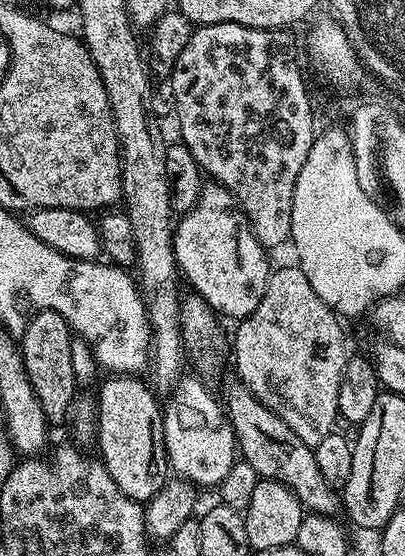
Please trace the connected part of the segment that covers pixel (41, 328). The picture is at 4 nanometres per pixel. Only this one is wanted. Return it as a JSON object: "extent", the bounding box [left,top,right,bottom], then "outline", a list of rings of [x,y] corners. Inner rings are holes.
{"extent":[18,309,78,423],"outline":[[[47,309],[32,316],[18,341],[22,359],[26,363],[26,373],[30,375],[30,383],[34,387],[34,395],[38,395],[38,403],[49,422],[52,423],[69,420],[72,402],[78,396],[78,386],[75,383],[71,358],[73,336],[66,319],[62,319],[62,315],[58,315],[58,311]]]}

